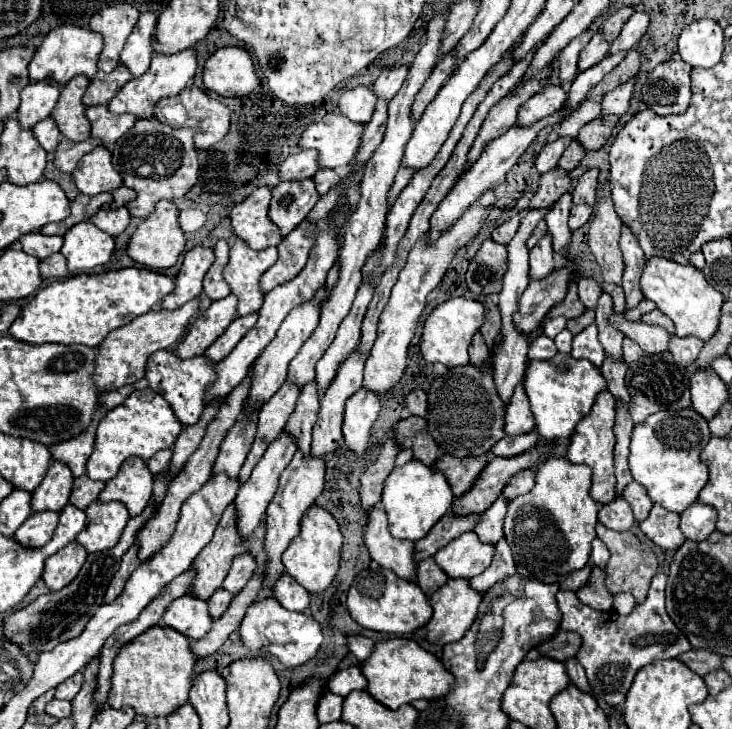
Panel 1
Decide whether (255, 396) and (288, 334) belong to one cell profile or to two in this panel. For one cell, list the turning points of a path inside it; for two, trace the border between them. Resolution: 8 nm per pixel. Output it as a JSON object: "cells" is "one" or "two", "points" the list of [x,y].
{"cells":"one","points":[[264,380]]}

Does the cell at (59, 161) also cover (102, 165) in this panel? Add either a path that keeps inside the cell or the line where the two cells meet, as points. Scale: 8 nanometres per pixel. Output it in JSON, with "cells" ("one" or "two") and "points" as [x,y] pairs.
{"cells":"two","points":[[71,174],[76,169],[76,166],[78,166],[78,162],[100,144]]}

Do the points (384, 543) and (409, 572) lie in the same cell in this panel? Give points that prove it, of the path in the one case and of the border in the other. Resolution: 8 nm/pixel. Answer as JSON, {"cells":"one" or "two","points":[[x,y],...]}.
{"cells":"one","points":[[391,561]]}

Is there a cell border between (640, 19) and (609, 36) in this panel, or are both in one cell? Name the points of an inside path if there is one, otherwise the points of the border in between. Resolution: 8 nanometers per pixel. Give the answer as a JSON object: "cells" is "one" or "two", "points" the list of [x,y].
{"cells":"two","points":[[611,45],[618,38],[622,31],[622,26],[628,21],[628,18],[635,12],[636,8]]}

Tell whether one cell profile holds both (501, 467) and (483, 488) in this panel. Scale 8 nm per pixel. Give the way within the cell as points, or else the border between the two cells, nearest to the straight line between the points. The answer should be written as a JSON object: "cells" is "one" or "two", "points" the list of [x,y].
{"cells":"one","points":[[487,474]]}

